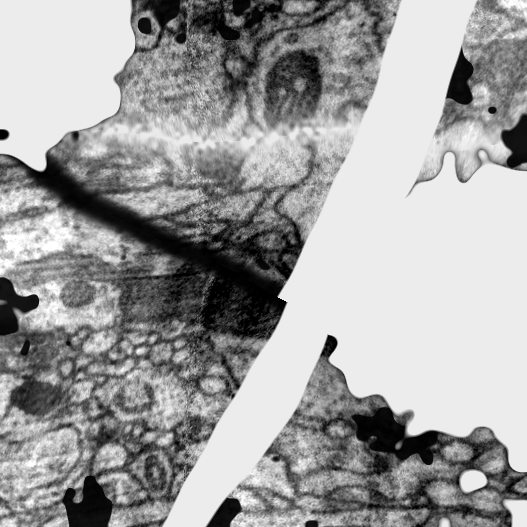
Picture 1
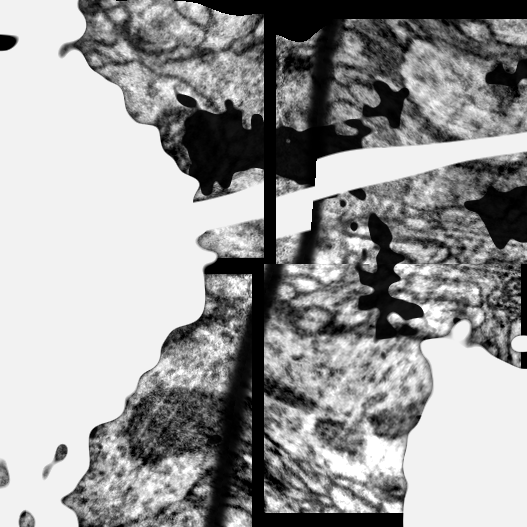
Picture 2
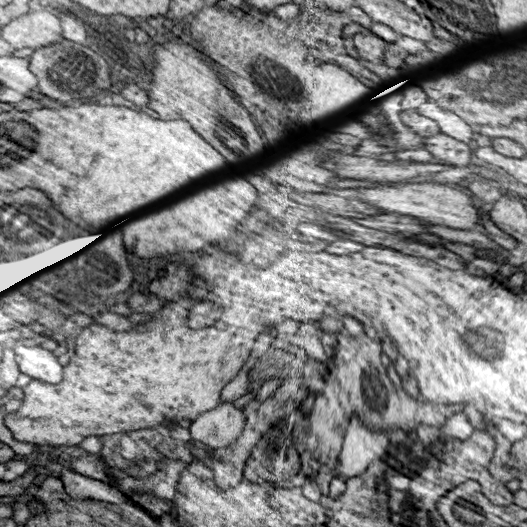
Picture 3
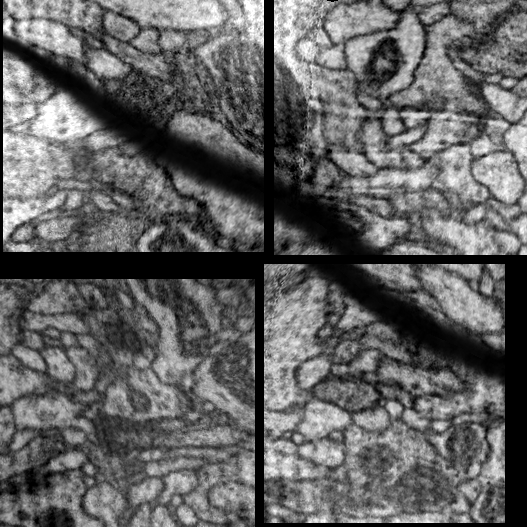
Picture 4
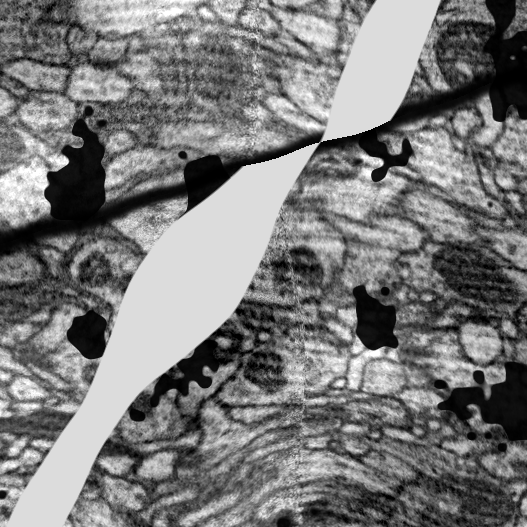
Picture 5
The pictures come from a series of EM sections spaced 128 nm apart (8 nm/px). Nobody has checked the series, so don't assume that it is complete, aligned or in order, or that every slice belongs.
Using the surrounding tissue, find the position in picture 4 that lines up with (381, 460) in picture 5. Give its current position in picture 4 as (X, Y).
(334, 449)

